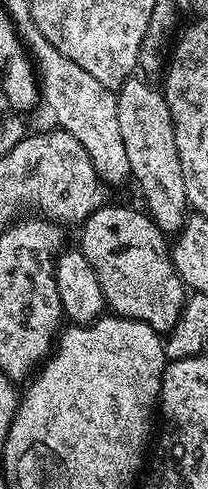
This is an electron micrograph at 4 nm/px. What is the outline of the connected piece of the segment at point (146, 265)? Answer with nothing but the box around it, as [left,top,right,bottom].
[79,203,187,335]

